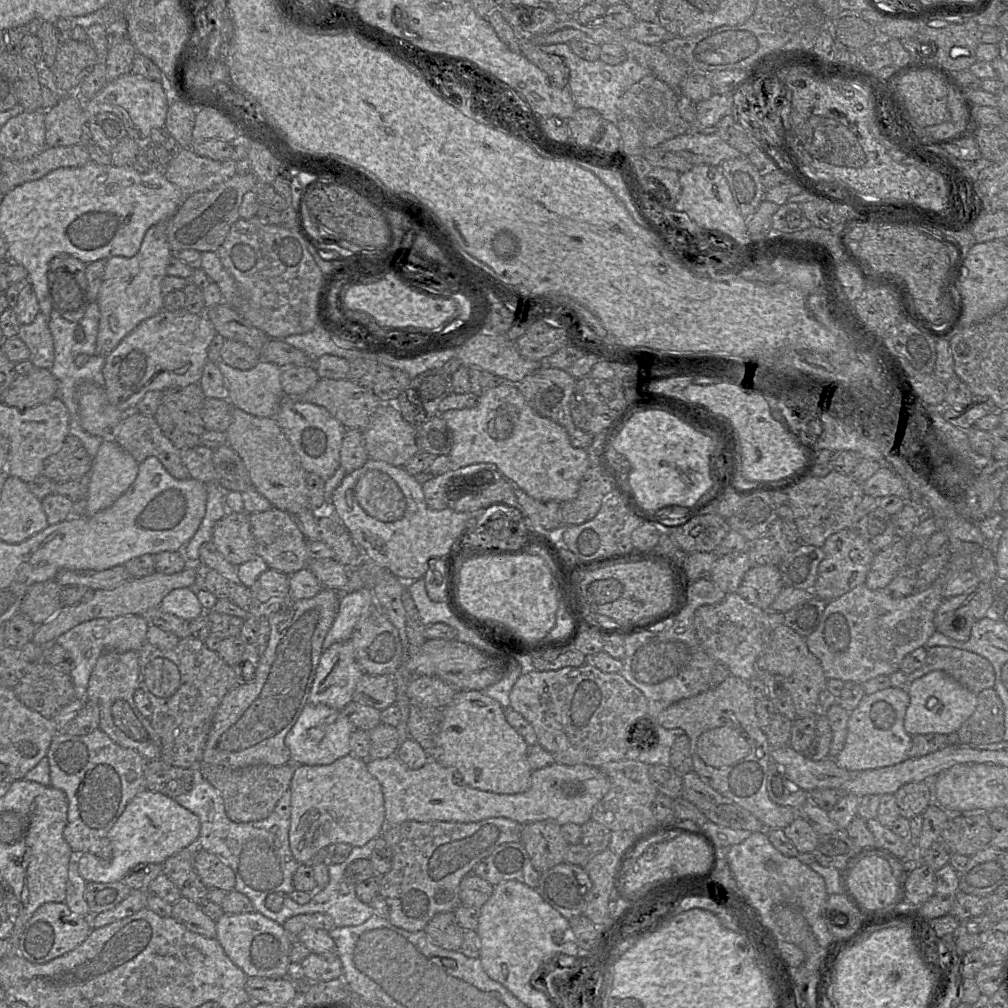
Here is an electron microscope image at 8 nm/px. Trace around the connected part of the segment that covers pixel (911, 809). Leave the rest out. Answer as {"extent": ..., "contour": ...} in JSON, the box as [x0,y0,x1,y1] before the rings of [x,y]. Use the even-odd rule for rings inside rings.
{"extent":[894,782,933,819],"contour":[[[912,782],[899,788],[894,796],[899,815],[911,819],[922,815],[933,802],[932,785],[929,782]]]}

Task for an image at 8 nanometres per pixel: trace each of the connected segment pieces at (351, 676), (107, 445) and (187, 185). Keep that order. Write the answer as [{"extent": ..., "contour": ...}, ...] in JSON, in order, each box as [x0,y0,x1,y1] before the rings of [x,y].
[{"extent":[308,641,363,710],"contour":[[[351,641],[332,644],[320,657],[308,703],[342,710],[353,700],[355,688],[363,675]]]},{"extent":[83,438,139,516],"contour":[[[105,438],[93,459],[92,469],[86,478],[88,495],[83,501],[84,514],[92,516],[110,507],[135,481],[139,463],[112,438]]]},{"extent":[163,148,236,196],"contour":[[[182,148],[163,171],[184,196],[189,196],[210,190],[233,177],[236,174],[236,162],[231,159],[212,160],[195,154],[191,148]]]}]

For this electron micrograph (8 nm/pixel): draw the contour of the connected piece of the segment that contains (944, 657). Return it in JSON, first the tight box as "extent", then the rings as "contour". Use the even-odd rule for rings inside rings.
{"extent":[908,646,995,694],"contour":[[[944,646],[927,649],[923,665],[908,675],[909,685],[936,670],[947,673],[974,694],[995,685],[994,668],[987,659],[967,650]]]}

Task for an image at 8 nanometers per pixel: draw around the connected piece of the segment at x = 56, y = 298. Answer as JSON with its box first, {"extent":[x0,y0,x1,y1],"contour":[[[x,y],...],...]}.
{"extent":[47,254,92,322],"contour":[[[60,254],[49,262],[47,278],[52,309],[71,322],[82,319],[92,302],[88,295],[86,266],[68,254]]]}

